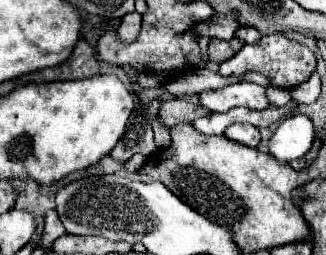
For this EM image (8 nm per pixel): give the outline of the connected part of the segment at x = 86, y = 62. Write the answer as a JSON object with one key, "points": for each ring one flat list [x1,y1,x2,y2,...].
{"points":[[80,40,74,48,74,54,68,62,56,68,38,70,32,74,32,82,56,82,56,80,78,80,98,74,98,60,94,56,92,46,86,40]]}

